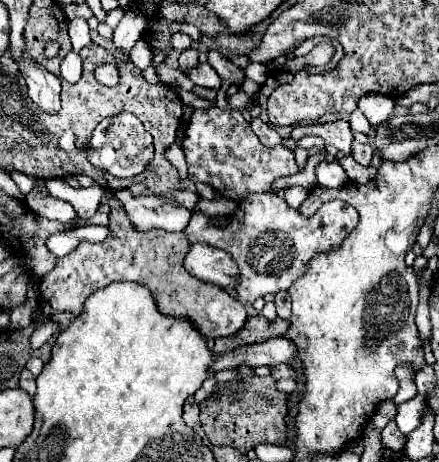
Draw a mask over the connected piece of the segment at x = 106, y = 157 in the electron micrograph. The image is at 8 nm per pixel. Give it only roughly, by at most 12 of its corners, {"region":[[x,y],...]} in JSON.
{"region":[[134,114],[100,122],[88,160],[118,178],[144,172],[152,136]]}

